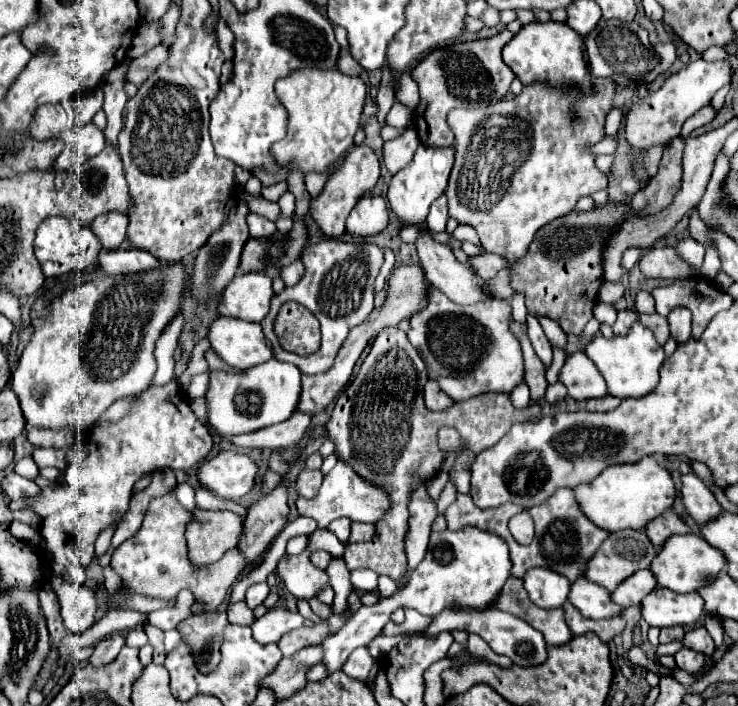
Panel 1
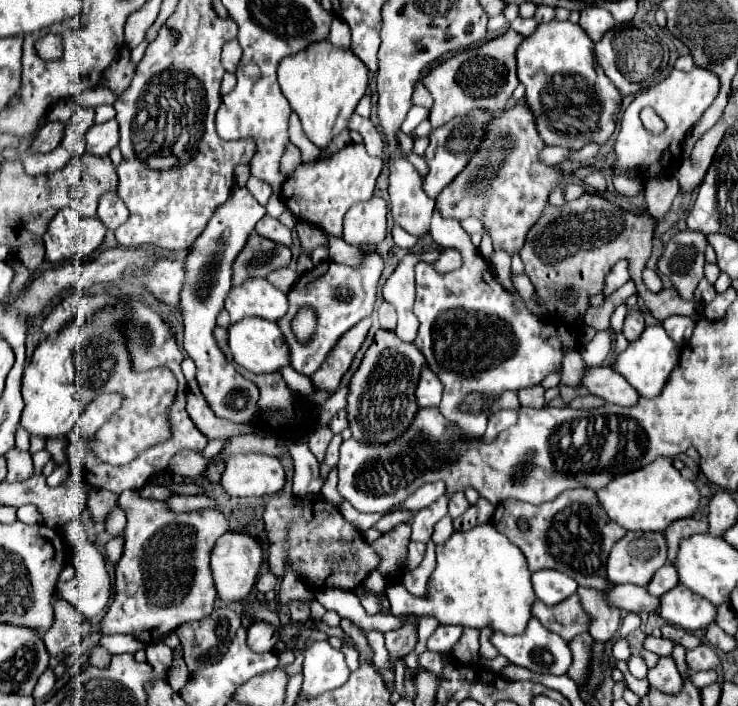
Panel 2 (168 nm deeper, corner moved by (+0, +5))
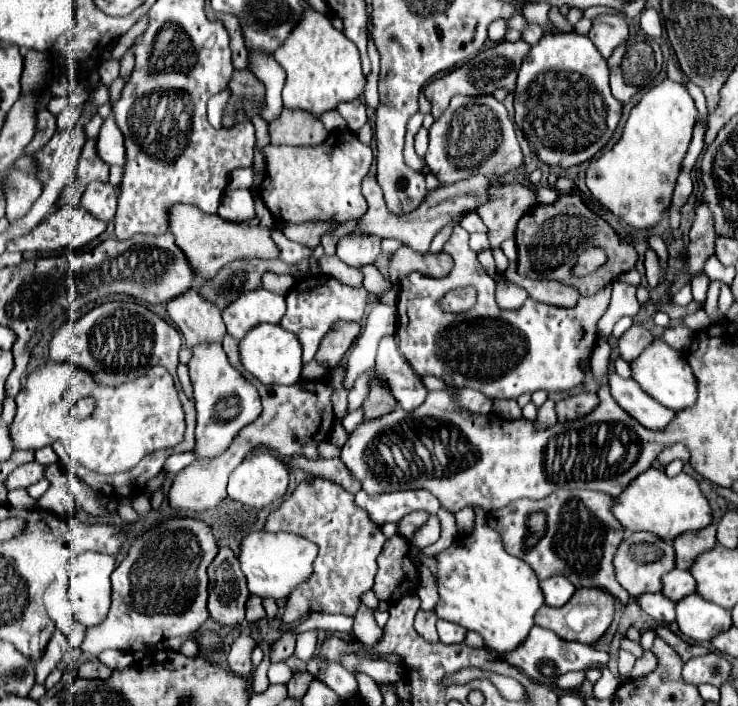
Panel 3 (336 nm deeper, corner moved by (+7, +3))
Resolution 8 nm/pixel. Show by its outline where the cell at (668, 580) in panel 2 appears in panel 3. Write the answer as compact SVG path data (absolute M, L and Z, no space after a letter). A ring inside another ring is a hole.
M672 569L662 577L662 593L672 601L680 601L694 591L694 577L690 577L688 571Z

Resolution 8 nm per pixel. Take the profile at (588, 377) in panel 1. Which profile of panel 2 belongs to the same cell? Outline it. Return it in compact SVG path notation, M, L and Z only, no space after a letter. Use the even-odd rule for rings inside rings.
M605 365L589 367L583 385L589 389L589 393L599 395L607 403L623 407L633 407L639 403L639 393L629 385L629 381Z

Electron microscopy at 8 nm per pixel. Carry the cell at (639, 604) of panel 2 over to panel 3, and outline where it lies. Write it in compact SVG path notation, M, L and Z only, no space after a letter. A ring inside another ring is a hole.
M644 593L636 597L638 607L648 613L654 621L660 623L672 623L674 621L674 601L662 597L662 593Z

